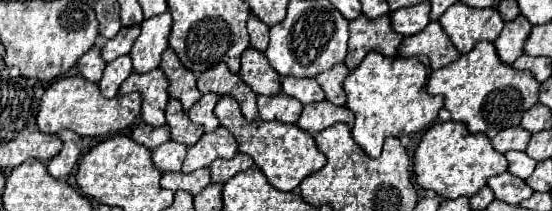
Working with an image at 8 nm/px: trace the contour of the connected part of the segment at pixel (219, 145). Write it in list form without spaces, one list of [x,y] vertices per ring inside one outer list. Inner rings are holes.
[[[217,127],[209,135],[203,135],[199,143],[189,147],[187,157],[183,161],[183,173],[193,173],[195,169],[209,167],[215,159],[231,159],[237,153],[237,141],[225,127]]]

